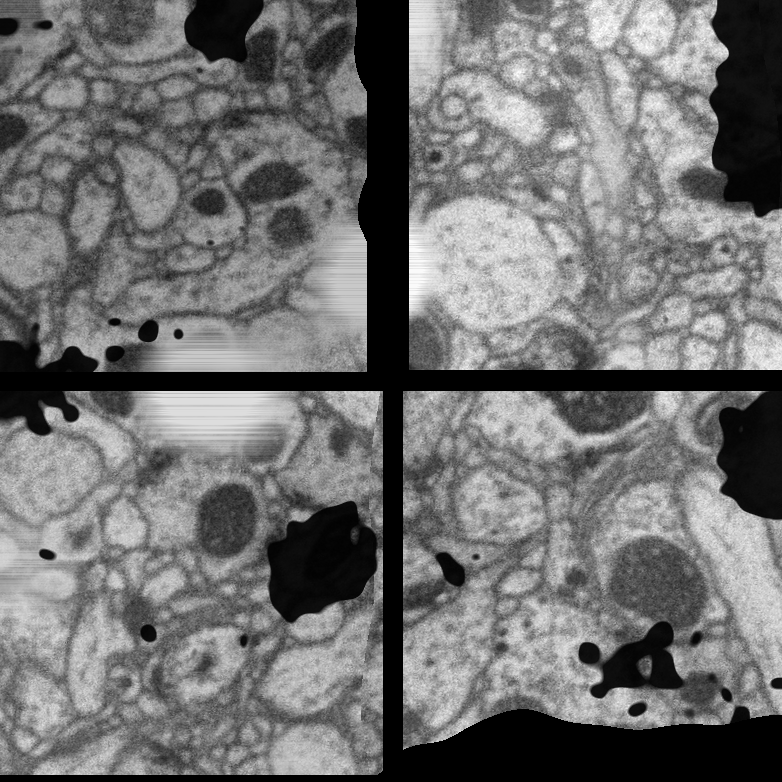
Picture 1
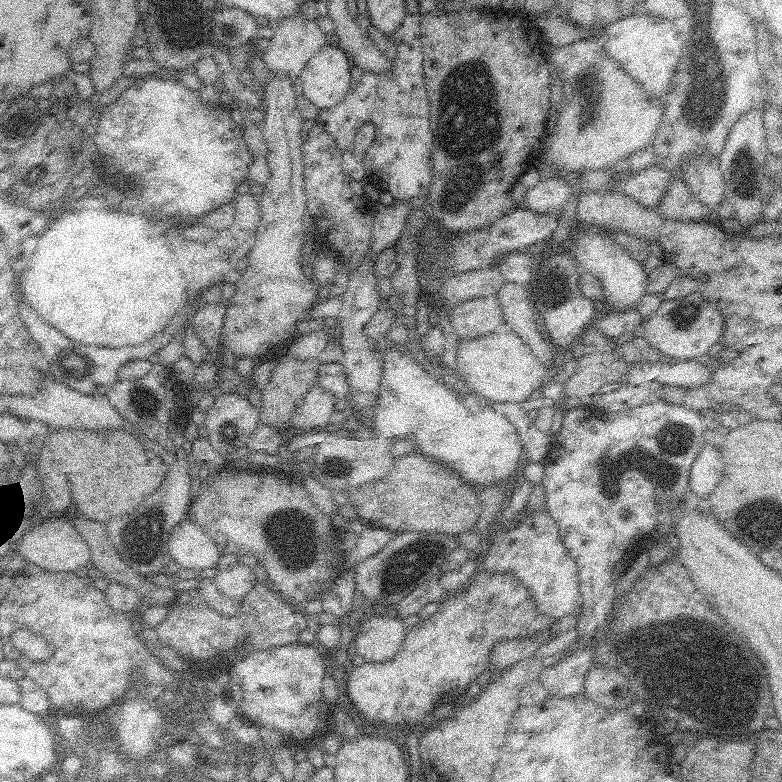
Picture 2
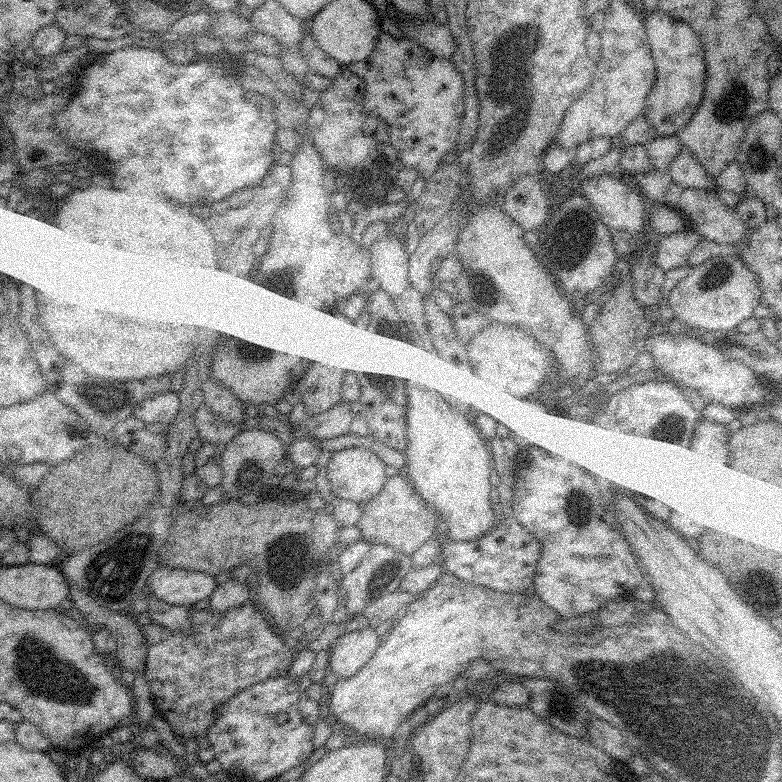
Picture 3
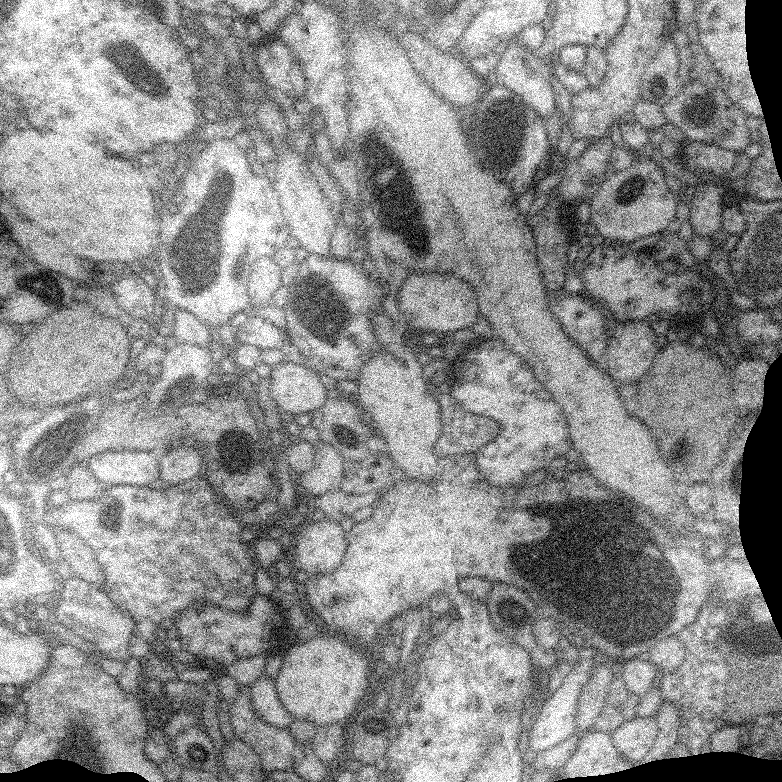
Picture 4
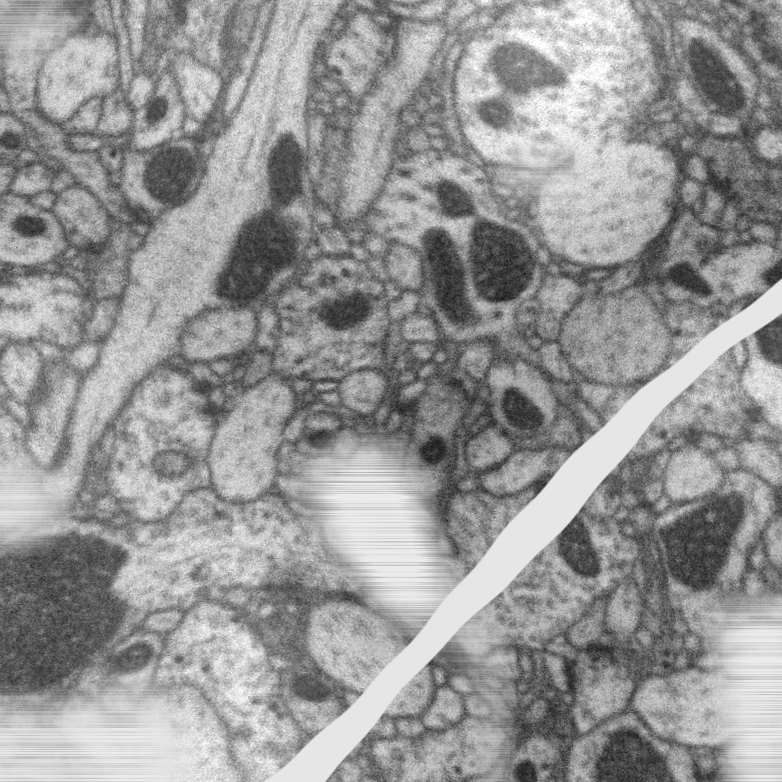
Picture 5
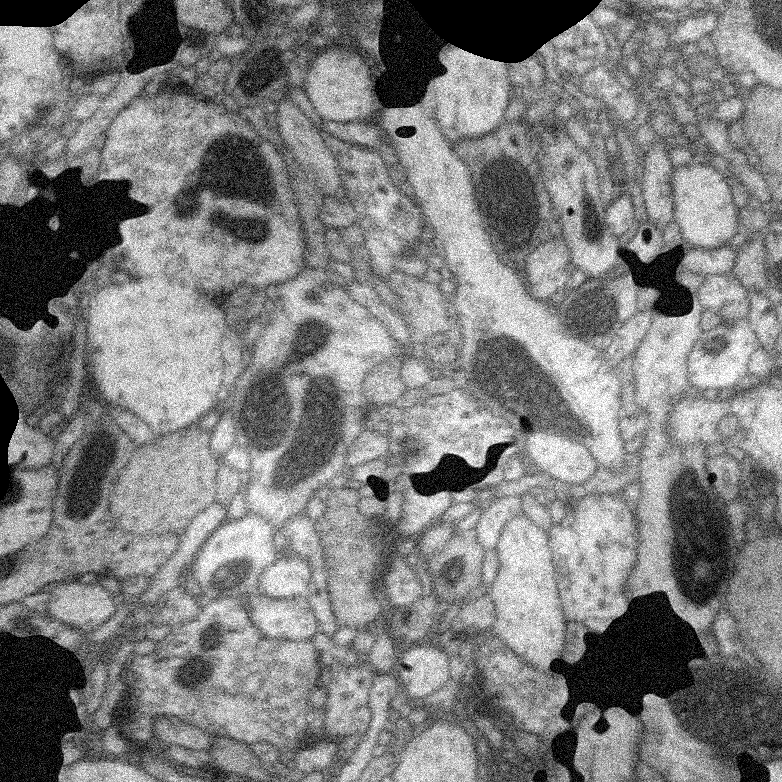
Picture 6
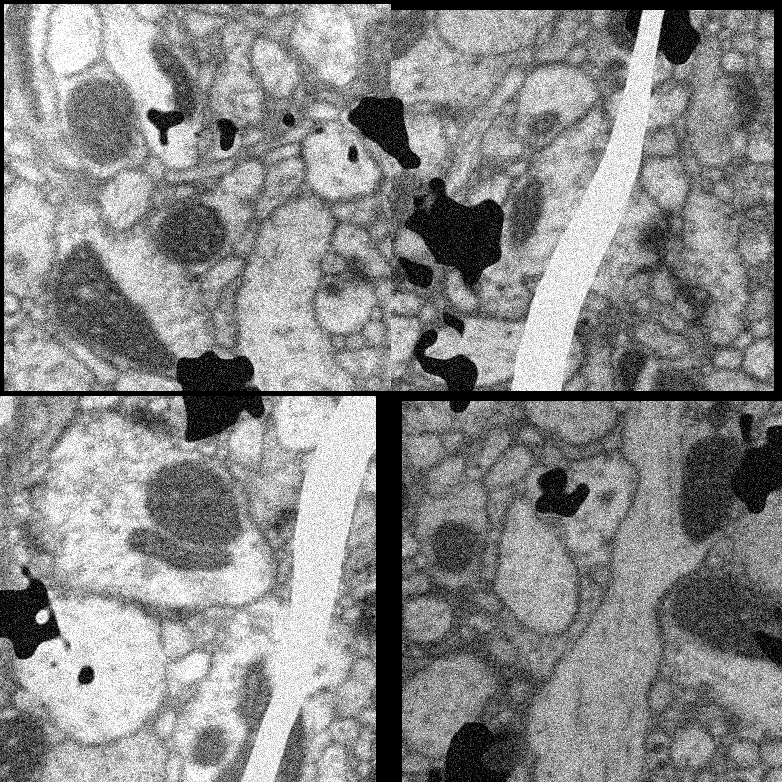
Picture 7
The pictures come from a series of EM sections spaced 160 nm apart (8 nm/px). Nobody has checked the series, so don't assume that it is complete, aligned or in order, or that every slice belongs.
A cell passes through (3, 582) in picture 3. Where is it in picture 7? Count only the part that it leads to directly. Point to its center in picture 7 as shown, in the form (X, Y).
(419, 139)

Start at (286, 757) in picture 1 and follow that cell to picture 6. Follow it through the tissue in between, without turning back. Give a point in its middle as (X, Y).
(434, 774)

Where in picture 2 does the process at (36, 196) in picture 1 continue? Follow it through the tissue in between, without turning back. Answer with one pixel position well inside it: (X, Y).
(481, 316)

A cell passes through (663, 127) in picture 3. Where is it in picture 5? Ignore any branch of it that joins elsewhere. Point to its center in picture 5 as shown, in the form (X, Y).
(80, 69)

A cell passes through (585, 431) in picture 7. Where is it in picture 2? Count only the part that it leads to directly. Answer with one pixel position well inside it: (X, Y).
(502, 369)

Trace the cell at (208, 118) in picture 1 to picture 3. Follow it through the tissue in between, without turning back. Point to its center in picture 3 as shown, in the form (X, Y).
(686, 170)

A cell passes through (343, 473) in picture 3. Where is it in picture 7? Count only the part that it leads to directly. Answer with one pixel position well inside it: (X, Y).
(423, 451)

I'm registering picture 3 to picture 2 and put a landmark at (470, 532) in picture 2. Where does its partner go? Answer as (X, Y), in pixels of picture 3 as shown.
(433, 550)

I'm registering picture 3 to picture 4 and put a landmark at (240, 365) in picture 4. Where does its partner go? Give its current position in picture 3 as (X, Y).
(305, 459)

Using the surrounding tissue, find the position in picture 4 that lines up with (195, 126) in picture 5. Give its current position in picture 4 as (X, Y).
(476, 72)

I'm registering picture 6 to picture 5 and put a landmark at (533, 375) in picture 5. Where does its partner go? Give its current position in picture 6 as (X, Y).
(238, 528)

